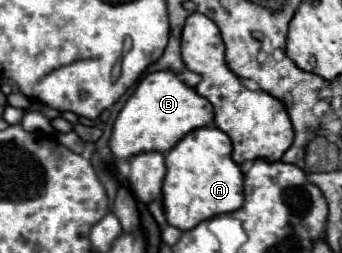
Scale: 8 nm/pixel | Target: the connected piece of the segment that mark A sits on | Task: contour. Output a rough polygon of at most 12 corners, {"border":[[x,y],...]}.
{"border":[[216,126],[166,154],[170,226],[242,206],[242,172]]}

